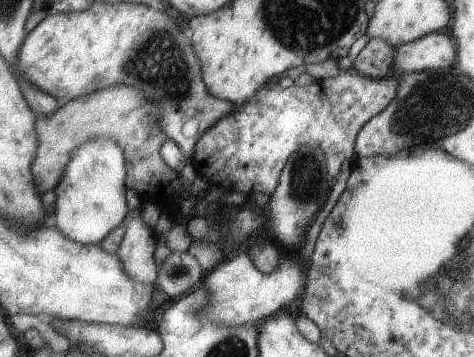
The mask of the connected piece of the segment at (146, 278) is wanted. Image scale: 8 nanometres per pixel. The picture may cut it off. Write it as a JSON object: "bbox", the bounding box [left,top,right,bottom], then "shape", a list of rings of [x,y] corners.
{"bbox":[114,209,158,284],"shape":[[[141,209],[130,210],[124,218],[126,230],[114,254],[125,276],[134,282],[153,284],[158,271],[153,262],[157,236],[149,225],[141,221],[140,213]]]}

